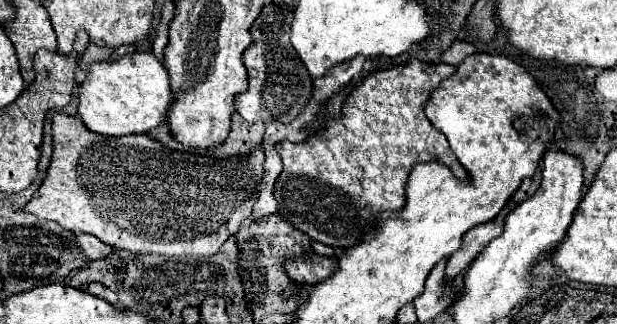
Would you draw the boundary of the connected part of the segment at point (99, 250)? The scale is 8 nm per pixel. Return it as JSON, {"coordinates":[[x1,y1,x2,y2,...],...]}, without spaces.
{"coordinates":[[77,233,77,241,79,241,79,247,85,251,85,255,89,259,103,259,103,257,109,257,115,249,105,245,103,241,99,241,97,237,93,235,83,235,83,233]]}

